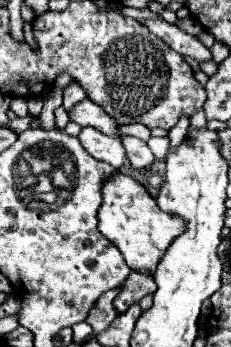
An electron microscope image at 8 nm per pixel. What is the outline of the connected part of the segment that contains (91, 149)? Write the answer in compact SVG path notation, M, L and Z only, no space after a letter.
M83 128L77 138L85 146L85 150L97 160L113 164L113 168L117 170L125 164L125 148L119 138L105 136L103 132L97 132L97 128Z

